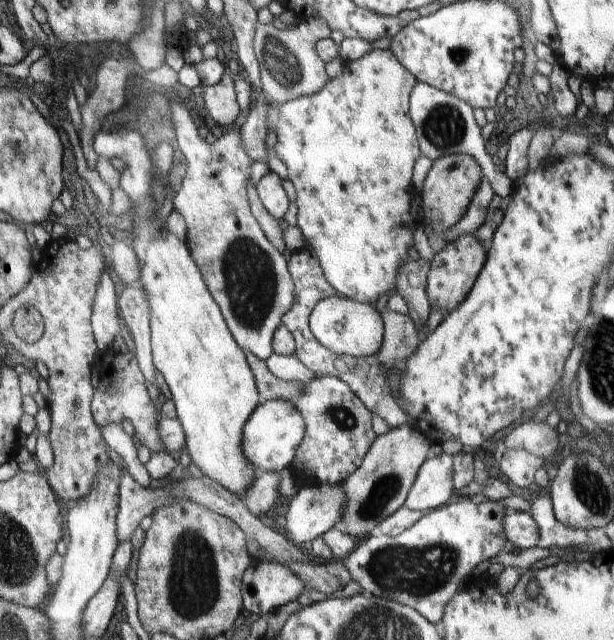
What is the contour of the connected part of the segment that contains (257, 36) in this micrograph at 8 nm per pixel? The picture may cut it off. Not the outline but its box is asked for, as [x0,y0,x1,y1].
[253,17,329,104]

